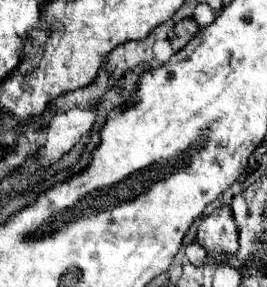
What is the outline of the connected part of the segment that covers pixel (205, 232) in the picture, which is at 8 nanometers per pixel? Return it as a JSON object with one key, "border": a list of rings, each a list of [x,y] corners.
{"border":[[[222,207],[206,215],[198,227],[196,241],[208,251],[208,255],[234,253],[238,249],[238,231],[232,219],[232,211]]]}

